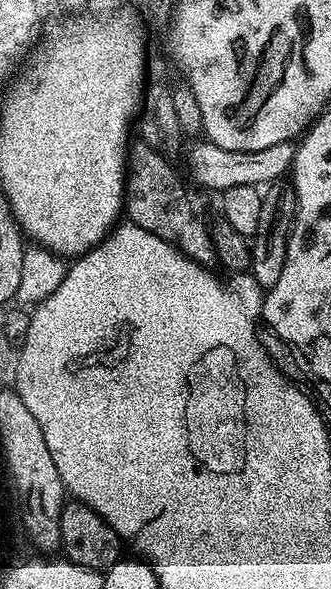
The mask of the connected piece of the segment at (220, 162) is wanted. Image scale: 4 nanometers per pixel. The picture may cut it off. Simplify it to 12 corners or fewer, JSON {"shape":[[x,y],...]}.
{"shape":[[293,142],[258,150],[193,145],[187,170],[199,185],[265,188],[293,168]]}

